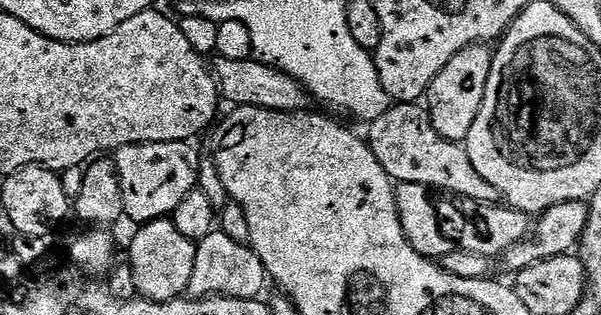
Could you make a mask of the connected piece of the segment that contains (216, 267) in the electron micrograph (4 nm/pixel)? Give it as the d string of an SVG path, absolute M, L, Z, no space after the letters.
M213 232L198 243L194 260L194 276L190 276L188 294L193 298L260 298L264 282L269 281L262 260L251 245L230 240L223 232Z

